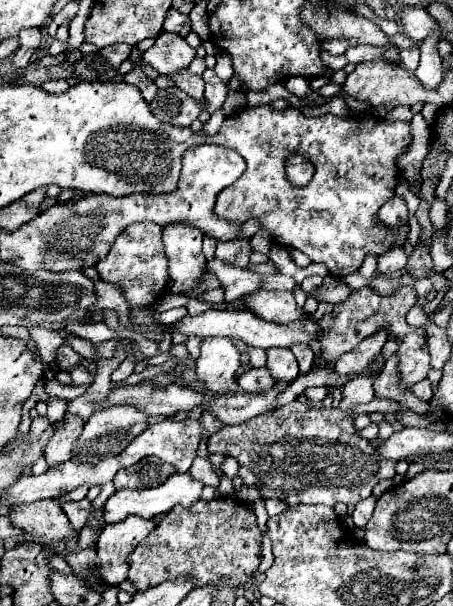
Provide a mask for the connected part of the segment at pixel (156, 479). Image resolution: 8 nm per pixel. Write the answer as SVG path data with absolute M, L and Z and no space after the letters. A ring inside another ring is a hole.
M148 456L136 462L136 466L130 466L128 470L120 470L114 478L114 486L116 490L152 488L152 486L160 486L160 482L164 482L164 478L172 472L174 472L174 466L168 466L156 456Z

